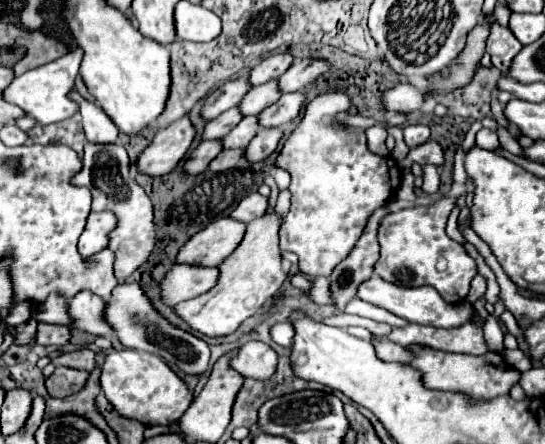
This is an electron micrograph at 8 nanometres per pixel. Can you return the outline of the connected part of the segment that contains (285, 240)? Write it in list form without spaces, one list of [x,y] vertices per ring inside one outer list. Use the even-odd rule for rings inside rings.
[[[329,90],[319,94],[307,104],[307,112],[297,126],[297,130],[285,142],[281,154],[277,156],[277,166],[291,174],[291,210],[281,226],[281,250],[295,252],[299,256],[299,268],[307,276],[331,276],[333,268],[349,256],[355,242],[359,240],[367,218],[383,206],[391,196],[395,196],[401,184],[401,170],[393,158],[383,158],[367,148],[363,132],[353,132],[337,124],[337,116],[345,114],[349,108],[349,96],[343,90]]]

